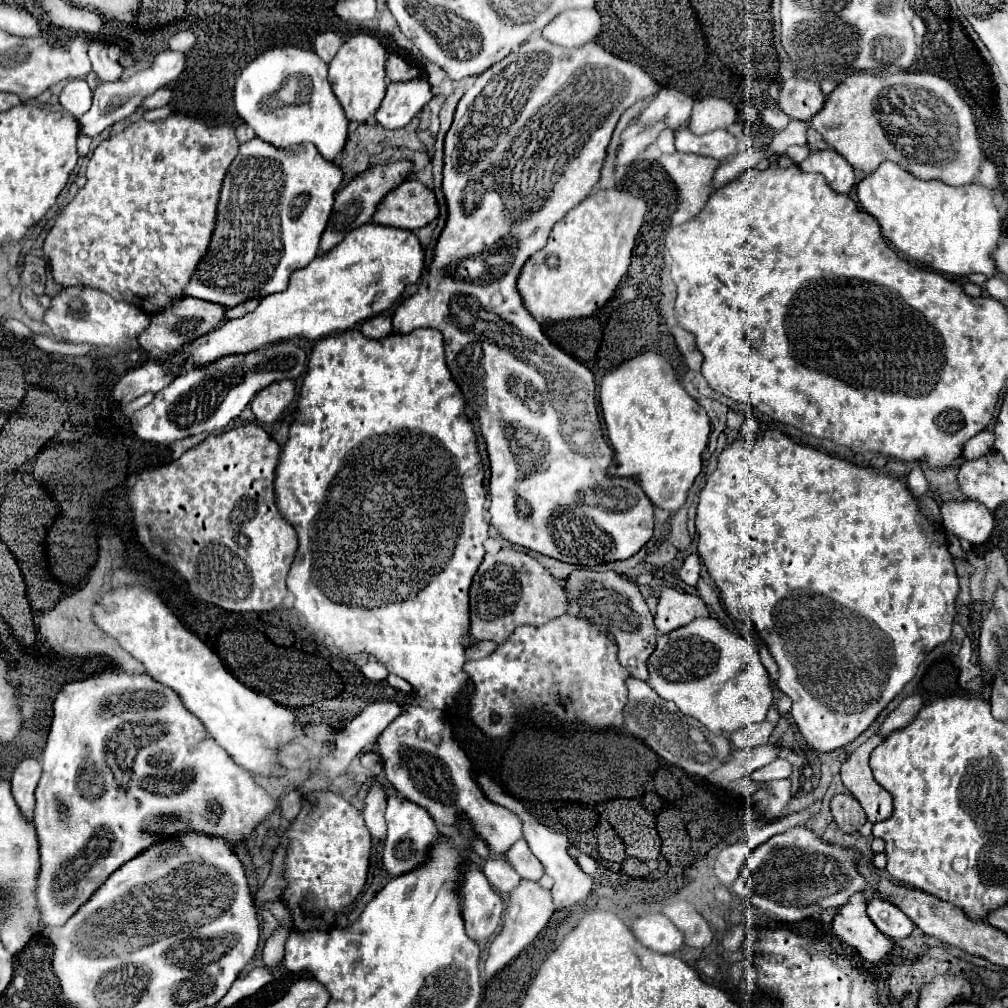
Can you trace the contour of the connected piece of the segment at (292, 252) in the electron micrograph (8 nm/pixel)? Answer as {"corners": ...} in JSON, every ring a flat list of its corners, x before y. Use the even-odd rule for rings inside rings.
{"corners":[[258,138,240,144,236,158,232,160,224,184,220,188,220,206,216,208,216,232,212,232,212,244,208,256,200,260,196,276,184,288,184,296,214,302,224,308,234,308,246,300,282,292,288,286,288,278,294,270,304,268,318,254,320,236,328,224,334,194,342,182,342,170,324,160,316,146,302,144,296,148,274,148]]}

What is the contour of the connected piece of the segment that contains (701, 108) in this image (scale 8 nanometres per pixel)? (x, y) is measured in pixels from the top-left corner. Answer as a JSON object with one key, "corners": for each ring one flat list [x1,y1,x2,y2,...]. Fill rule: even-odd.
{"corners":[[708,96,694,102,688,126,694,134,704,134,716,128,728,128,734,120,736,120,736,110,728,100]]}

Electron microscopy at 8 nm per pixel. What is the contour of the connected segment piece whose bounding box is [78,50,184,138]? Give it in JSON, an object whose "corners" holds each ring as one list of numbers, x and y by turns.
{"corners":[[164,50,164,52,160,52,154,58,154,62,146,70,130,74,128,78,118,80,118,82,102,82,96,88,96,94,94,94,94,100,92,100,92,108,78,120,80,134,94,138,96,134,100,134,108,126,130,118,140,108,144,98,148,98,156,90,164,88,168,82,176,80,182,70,184,70,184,54,182,52,174,52,174,50]]}

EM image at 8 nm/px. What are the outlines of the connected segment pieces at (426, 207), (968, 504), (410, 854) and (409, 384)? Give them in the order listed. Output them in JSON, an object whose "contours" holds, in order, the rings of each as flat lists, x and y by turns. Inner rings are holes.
{"contours":[[[406,180,380,202,372,220,376,224,418,230,430,224,438,212,434,190,426,188,420,180]],[[976,500,944,502,940,506,940,514,946,532,954,534,960,540,968,540,972,544,986,542,994,528,992,512]],[[390,796,388,798,388,810,385,812,385,820,388,822,388,836,384,842,384,868,390,876,402,876,410,870,416,870,430,858,430,848,438,842,442,836,436,828,436,822,428,816,428,812,406,798]],[[432,328,414,330,410,334,388,334,384,340,366,338,360,330,340,332,318,340,312,348,308,372,300,386,300,398,296,402,294,420,288,430,288,440,282,446,278,466,274,472,274,494,280,514,294,524,300,546,296,560,288,572,288,590,294,594,294,608,306,618,306,622,332,638,334,646,348,654,370,654,382,662,388,672,404,678,416,690,422,700,428,700,434,708,446,710,454,706,456,694,466,684,468,676,462,666,466,662,466,648,470,646,468,624,468,588,484,558,484,540,488,538,488,522,484,518,484,472,482,458,478,454,476,432,464,414,466,400,452,380,452,374,444,358,444,340,440,332]]]}

